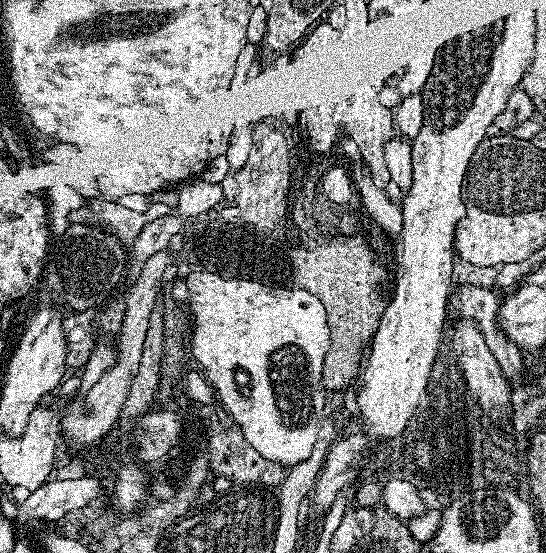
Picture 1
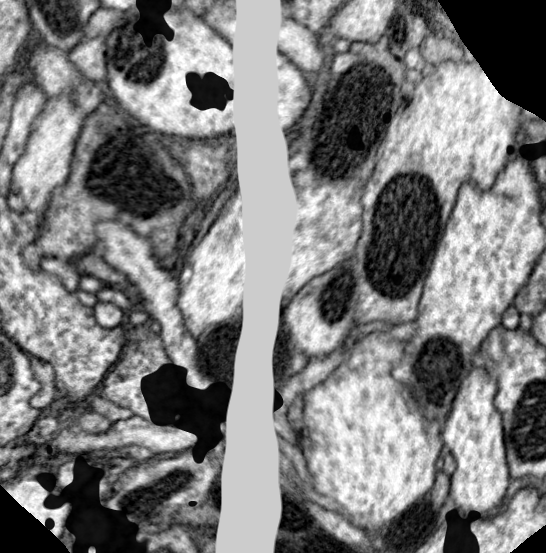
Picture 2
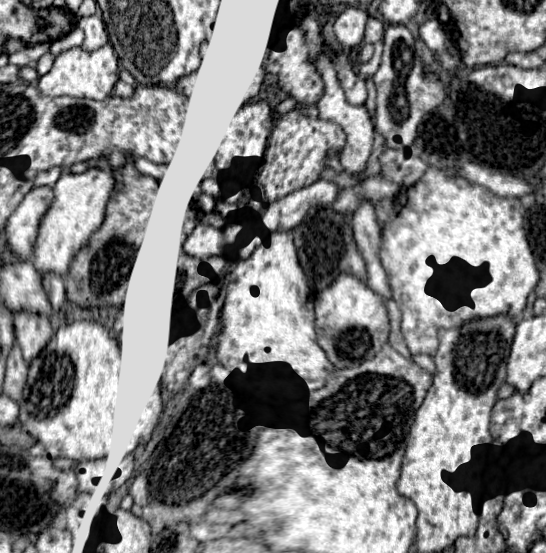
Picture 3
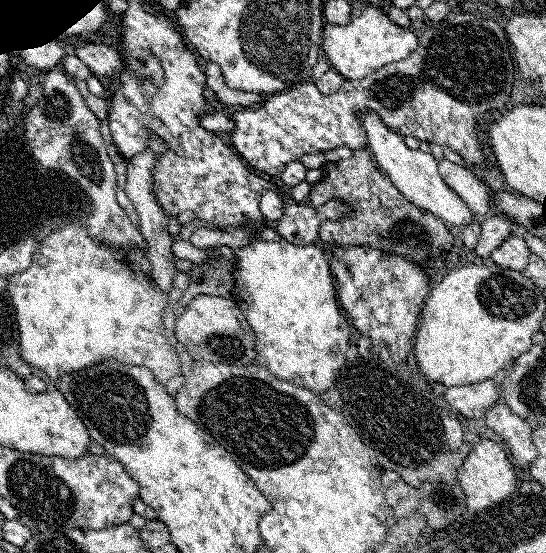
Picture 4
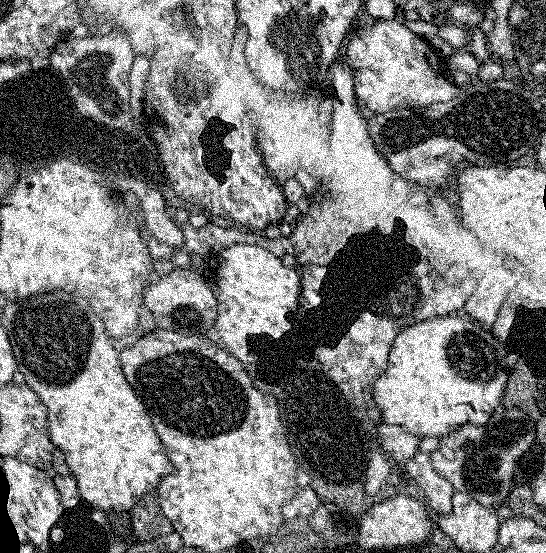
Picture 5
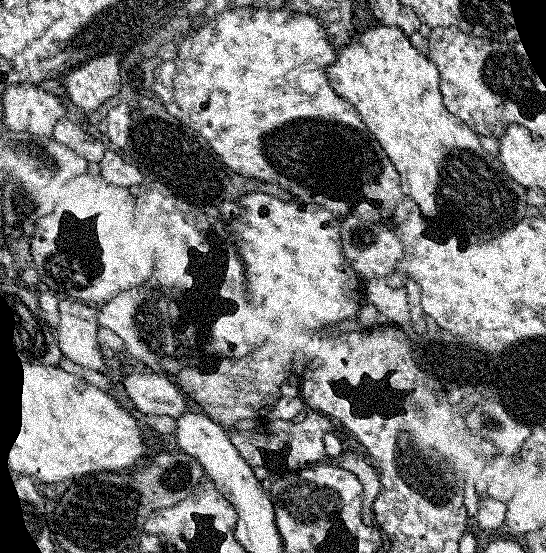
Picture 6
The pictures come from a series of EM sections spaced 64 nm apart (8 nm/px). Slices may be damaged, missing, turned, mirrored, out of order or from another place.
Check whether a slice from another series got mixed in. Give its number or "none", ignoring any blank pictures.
1

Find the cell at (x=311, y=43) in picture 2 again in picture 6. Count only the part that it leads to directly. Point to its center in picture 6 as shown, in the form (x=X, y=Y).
(x=113, y=169)

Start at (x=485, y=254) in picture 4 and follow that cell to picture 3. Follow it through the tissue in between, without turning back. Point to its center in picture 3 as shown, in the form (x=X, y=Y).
(x=25, y=285)

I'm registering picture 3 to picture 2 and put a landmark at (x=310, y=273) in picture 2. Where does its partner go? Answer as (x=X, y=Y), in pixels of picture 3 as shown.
(x=308, y=339)

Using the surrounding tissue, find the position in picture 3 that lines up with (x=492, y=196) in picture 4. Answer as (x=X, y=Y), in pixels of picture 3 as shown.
(x=14, y=240)

